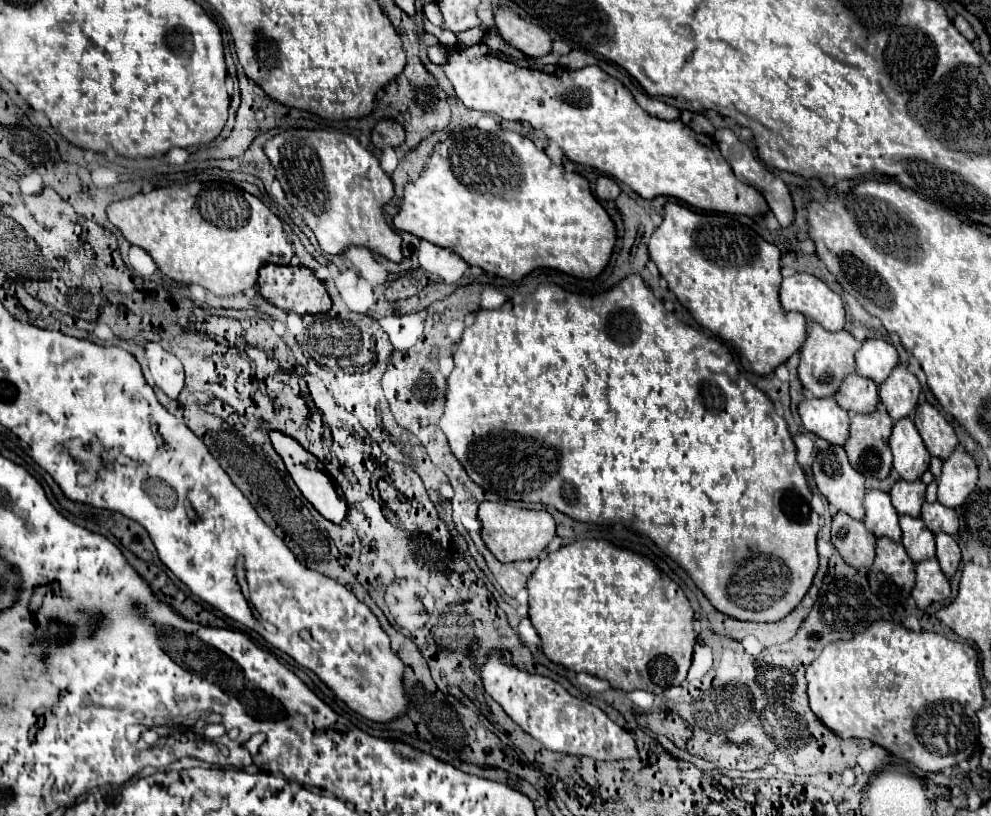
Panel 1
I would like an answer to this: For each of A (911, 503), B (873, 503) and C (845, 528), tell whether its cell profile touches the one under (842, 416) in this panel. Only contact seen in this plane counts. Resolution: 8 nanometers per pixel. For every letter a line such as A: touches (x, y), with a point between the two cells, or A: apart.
A: apart
B: apart
C: apart

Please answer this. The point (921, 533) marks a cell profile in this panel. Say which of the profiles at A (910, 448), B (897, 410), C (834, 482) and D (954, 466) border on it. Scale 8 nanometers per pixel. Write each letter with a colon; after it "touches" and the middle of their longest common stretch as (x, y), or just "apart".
A: apart
B: apart
C: apart
D: apart

